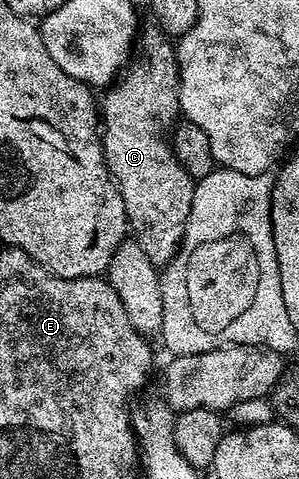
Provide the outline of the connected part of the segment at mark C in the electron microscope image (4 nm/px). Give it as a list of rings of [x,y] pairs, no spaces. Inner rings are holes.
[[[157,28],[152,29],[153,30],[147,31],[146,34],[144,31],[144,33],[140,35],[139,54],[141,50],[141,59],[138,60],[137,67],[135,67],[135,62],[135,65],[124,75],[124,77],[114,81],[112,85],[104,91],[104,94],[106,93],[105,99],[102,97],[99,102],[99,126],[101,129],[101,147],[105,153],[105,163],[109,169],[109,174],[113,177],[113,183],[117,186],[119,196],[123,196],[128,229],[131,231],[132,237],[143,248],[143,252],[147,252],[147,260],[151,260],[153,266],[164,268],[169,265],[172,258],[177,255],[177,249],[181,247],[181,241],[183,240],[185,229],[187,228],[187,216],[191,216],[191,200],[193,199],[195,182],[183,168],[183,164],[180,160],[174,156],[173,147],[170,139],[167,137],[167,132],[172,131],[181,114],[181,101],[179,100],[179,84],[181,83],[181,77],[177,75],[177,47],[174,39],[170,38],[168,34],[162,34],[160,29]]]

